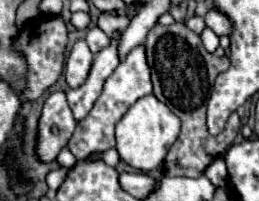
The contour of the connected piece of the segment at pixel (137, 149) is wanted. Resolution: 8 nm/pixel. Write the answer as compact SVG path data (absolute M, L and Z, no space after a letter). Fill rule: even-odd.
M148 94L140 98L136 104L130 106L130 110L124 114L124 118L116 126L116 150L124 162L128 162L136 170L156 170L162 166L170 146L178 138L180 132L180 118L164 106L154 94Z

